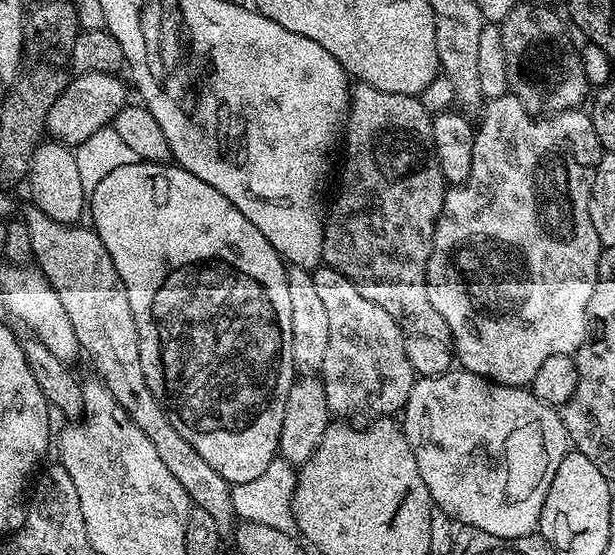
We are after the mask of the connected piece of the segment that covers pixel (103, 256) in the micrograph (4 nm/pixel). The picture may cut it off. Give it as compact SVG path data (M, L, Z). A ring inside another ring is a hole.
M33 205L27 208L24 222L32 237L33 262L59 295L64 311L68 313L72 329L75 331L78 346L84 355L86 351L87 357L94 362L98 369L97 376L116 397L118 404L136 421L136 425L147 434L156 448L156 453L160 456L160 461L163 461L164 465L171 470L172 475L176 477L176 481L179 481L184 487L191 502L214 517L218 531L222 530L222 523L236 523L238 518L232 501L231 484L221 477L220 473L208 461L205 461L204 457L200 456L200 453L197 453L196 449L184 440L184 437L180 436L180 433L177 433L175 427L168 421L166 411L156 401L156 393L148 389L148 377L144 377L144 369L140 366L140 337L136 333L132 305L128 305L128 293L124 289L124 281L120 273L116 273L116 265L112 265L112 257L108 257L108 249L104 249L104 241L100 241L100 237L89 226L54 223L52 217L48 217L40 208Z

